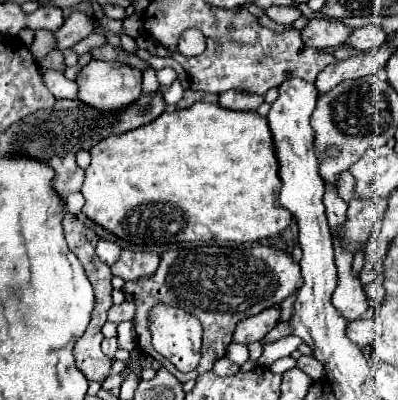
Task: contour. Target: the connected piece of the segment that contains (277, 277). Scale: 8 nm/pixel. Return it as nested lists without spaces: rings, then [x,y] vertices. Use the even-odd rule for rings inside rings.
[[[206,245],[206,247],[165,251],[160,257],[158,271],[146,279],[128,281],[124,285],[124,295],[136,303],[134,331],[142,351],[154,357],[158,363],[162,363],[180,383],[186,383],[210,371],[214,363],[226,355],[238,321],[256,315],[266,307],[282,303],[298,287],[302,287],[300,265],[294,263],[292,257],[280,249],[264,245],[256,247]],[[154,301],[166,301],[172,307],[182,307],[200,319],[204,337],[202,337],[202,359],[196,371],[192,373],[174,371],[172,363],[152,349],[146,319],[154,307]]]

